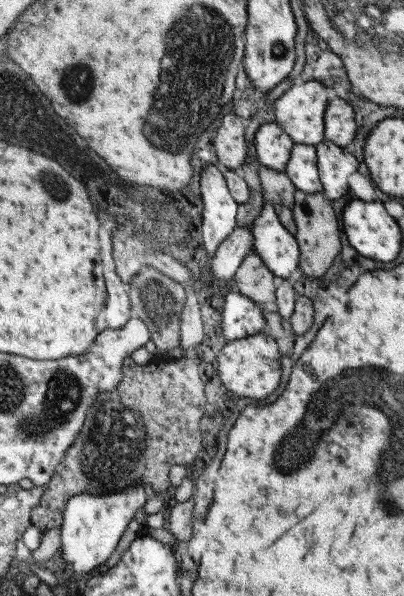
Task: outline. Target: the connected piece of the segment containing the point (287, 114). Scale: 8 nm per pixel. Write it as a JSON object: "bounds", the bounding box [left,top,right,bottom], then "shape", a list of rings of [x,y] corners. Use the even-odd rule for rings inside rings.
{"bounds":[275,80,329,147],"shape":[[[299,80],[275,101],[275,122],[285,130],[285,133],[293,139],[295,144],[303,143],[316,147],[319,143],[326,140],[324,135],[324,115],[327,105],[329,105],[329,99],[327,98],[325,84],[316,81],[303,82]]]}

